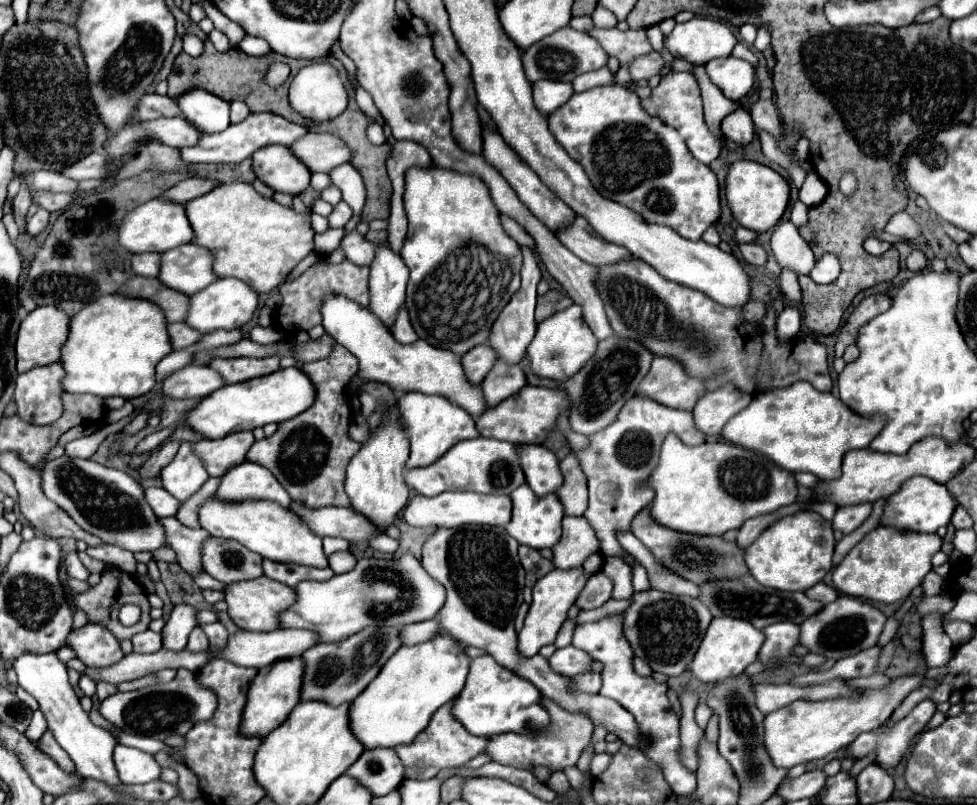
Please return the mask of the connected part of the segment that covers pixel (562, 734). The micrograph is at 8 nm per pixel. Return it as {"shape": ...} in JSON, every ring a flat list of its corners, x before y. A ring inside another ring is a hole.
{"shape":[[542,696,542,706,550,714,550,724,544,730,538,730,538,732,532,732,532,734,504,732,504,734,490,736,484,752,490,756,492,762,498,762,498,764,504,764,504,766,516,766,516,768,522,768,522,770,528,770,528,772,544,766,552,774,562,772,568,766,576,766,580,754,588,748,588,744,592,740,592,732,594,732,592,722,588,720,588,716,568,712,566,708,556,704,554,700,548,700,546,696]]}

